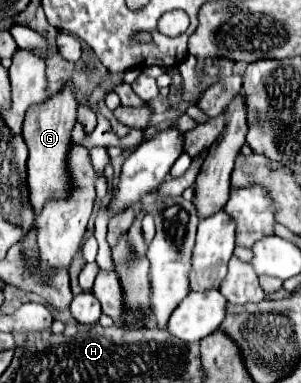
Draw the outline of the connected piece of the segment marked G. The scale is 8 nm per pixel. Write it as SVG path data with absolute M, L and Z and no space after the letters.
M66 85L60 93L52 95L44 103L38 103L36 107L32 105L26 111L22 137L30 149L28 187L30 187L30 203L36 213L40 213L40 209L44 207L48 199L66 197L70 191L70 181L68 181L68 171L66 171L66 153L70 151L70 145L72 145L70 131L76 123L76 107L78 103L72 95L72 89L70 85Z

